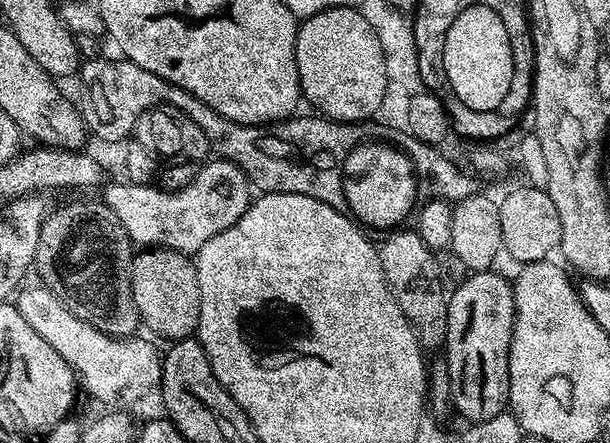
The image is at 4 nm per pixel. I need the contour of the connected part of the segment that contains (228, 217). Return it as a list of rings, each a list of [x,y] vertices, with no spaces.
[[[212,159],[203,164],[198,177],[190,185],[180,190],[167,191],[156,185],[127,181],[109,182],[103,188],[102,199],[137,246],[168,248],[194,255],[210,238],[232,226],[245,213],[250,204],[248,189],[247,177],[236,164]]]

